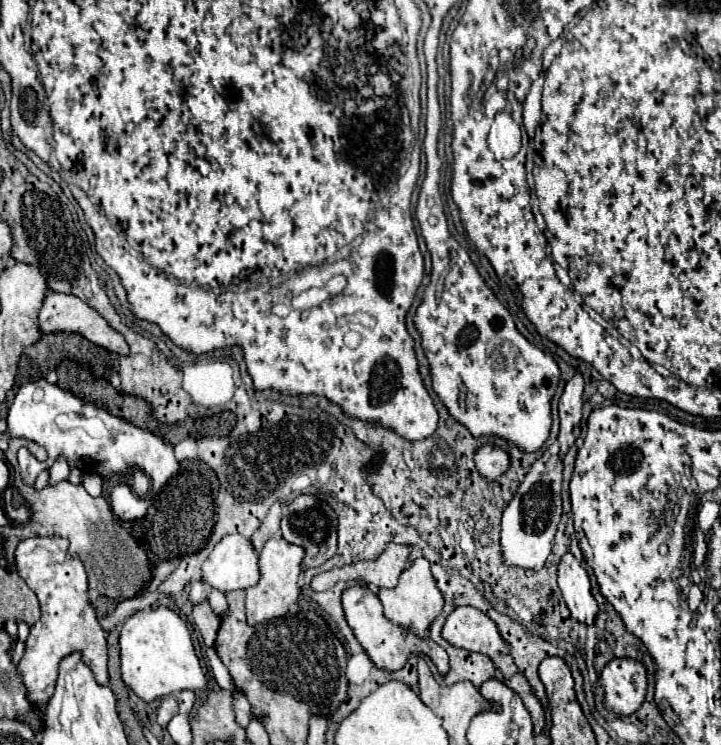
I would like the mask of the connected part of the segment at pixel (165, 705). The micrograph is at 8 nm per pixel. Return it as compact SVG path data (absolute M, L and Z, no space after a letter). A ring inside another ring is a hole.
M163 698L161 700L161 706L157 710L157 722L165 728L169 724L169 720L179 712L179 706L177 706L177 700L175 698Z

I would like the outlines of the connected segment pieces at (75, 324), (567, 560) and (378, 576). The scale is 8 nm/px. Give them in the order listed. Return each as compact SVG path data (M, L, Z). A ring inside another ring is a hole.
M47 292L45 302L39 310L39 330L41 334L55 334L55 332L69 332L69 334L79 334L83 338L87 338L91 344L109 350L109 352L117 352L121 356L129 354L129 346L125 344L123 336L119 332L115 332L113 328L109 328L109 324L97 314L93 312L93 308L89 308L89 304L85 304L83 300L77 300L77 296L69 296L69 294L57 294L57 292Z
M565 554L559 564L559 588L571 616L577 622L593 624L597 618L597 602L591 594L589 576L573 554Z
M389 544L375 562L355 562L345 568L333 568L329 572L317 574L311 582L311 588L315 592L323 592L333 588L337 582L363 582L377 588L395 588L407 558L409 546Z

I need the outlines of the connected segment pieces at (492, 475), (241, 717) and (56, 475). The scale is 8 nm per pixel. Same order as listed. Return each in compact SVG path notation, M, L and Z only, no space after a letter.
M481 446L475 452L475 464L477 464L477 470L485 478L497 480L503 472L509 470L509 454L505 450L499 450L499 448Z
M233 692L233 710L235 710L235 722L247 728L247 724L251 722L251 708L241 692Z
M59 458L51 468L49 468L49 486L65 480L69 476L69 464L65 458Z

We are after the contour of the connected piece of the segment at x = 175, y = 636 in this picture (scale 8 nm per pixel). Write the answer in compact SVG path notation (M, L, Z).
M159 606L129 616L119 634L123 682L143 700L153 702L183 690L201 690L207 678L195 656L187 624L169 608Z

